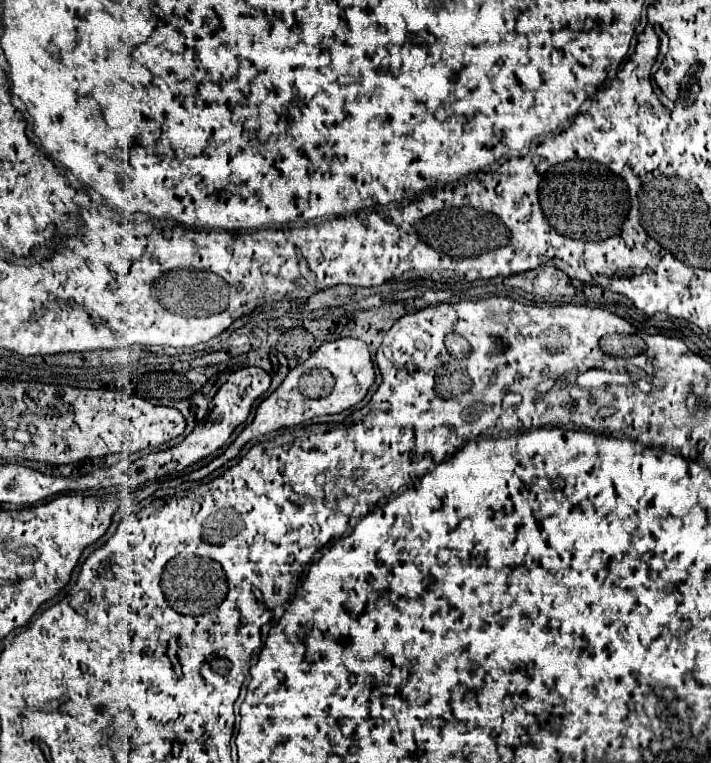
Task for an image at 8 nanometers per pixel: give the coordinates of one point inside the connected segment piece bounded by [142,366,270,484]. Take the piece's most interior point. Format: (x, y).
(231, 405)

